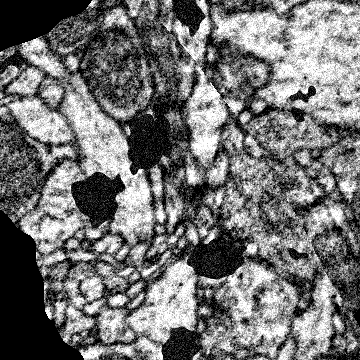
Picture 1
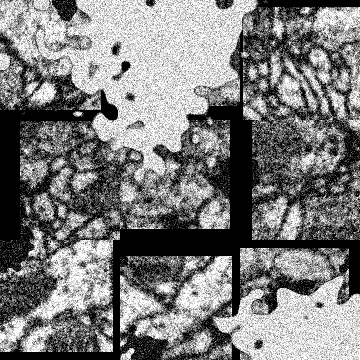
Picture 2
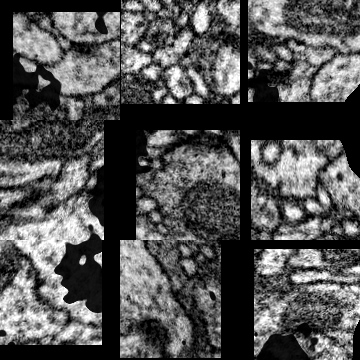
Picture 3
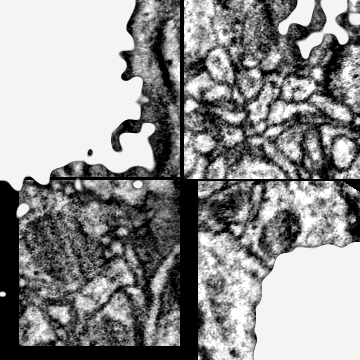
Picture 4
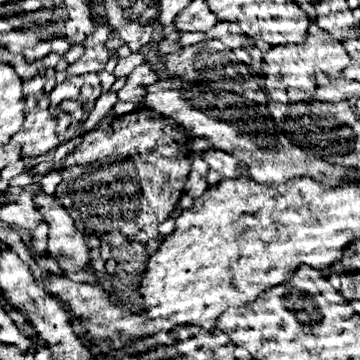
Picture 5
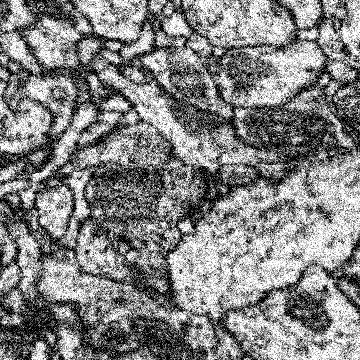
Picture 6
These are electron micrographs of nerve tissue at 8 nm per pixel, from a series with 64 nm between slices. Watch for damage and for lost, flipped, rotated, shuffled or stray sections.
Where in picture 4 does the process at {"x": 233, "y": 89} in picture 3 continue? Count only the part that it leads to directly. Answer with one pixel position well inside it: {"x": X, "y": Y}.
{"x": 291, "y": 140}

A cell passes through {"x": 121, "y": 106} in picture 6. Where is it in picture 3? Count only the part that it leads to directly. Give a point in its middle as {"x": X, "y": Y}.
{"x": 178, "y": 83}

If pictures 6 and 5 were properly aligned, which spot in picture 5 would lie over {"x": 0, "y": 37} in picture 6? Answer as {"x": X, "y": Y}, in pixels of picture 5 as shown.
{"x": 52, "y": 36}

